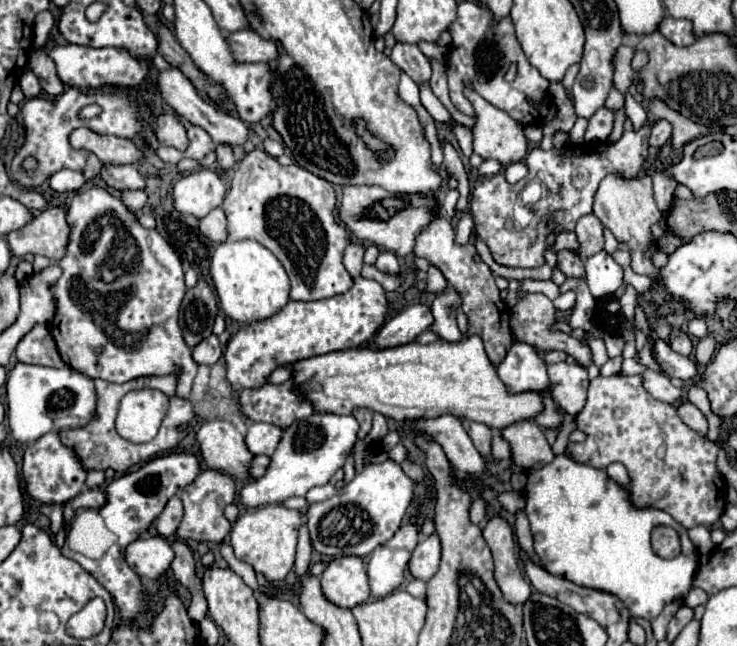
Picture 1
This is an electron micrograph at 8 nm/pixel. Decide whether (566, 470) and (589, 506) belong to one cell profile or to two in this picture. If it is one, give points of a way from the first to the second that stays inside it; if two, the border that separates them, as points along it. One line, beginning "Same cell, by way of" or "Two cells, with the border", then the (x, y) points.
Same cell, by way of (577, 489)

